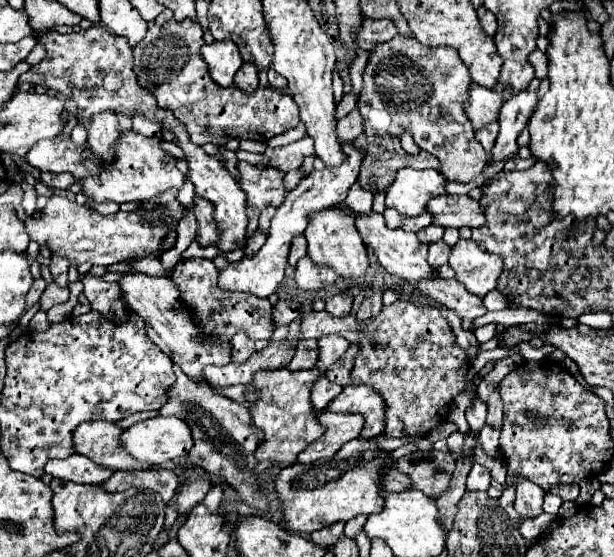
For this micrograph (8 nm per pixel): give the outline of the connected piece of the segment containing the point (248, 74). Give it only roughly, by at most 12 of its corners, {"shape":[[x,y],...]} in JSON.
{"shape":[[243,64],[235,86],[247,94],[257,90],[257,68]]}

